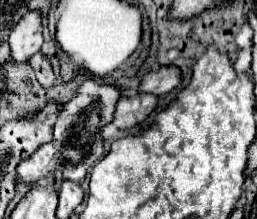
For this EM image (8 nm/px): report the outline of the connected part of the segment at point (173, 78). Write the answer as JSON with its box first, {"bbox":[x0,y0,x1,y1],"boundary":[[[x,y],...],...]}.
{"bbox":[139,66,181,96],"boundary":[[[161,66],[159,70],[153,70],[141,78],[139,92],[163,96],[163,94],[171,92],[173,88],[177,88],[179,82],[181,82],[181,76],[175,66]]]}

